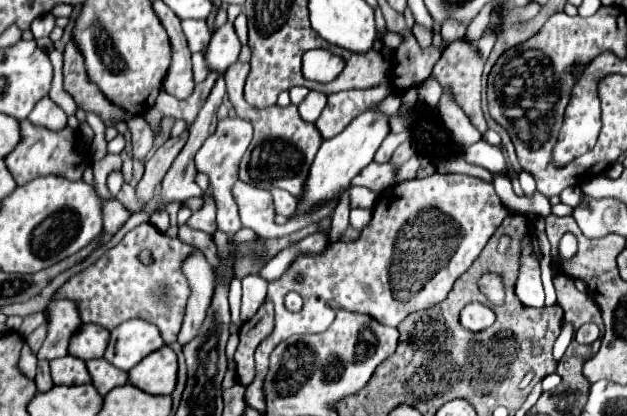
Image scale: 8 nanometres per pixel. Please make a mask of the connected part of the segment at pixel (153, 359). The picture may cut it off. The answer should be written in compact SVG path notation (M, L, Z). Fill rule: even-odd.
M169 345L149 353L129 369L129 383L149 395L169 395L177 379L177 355Z

